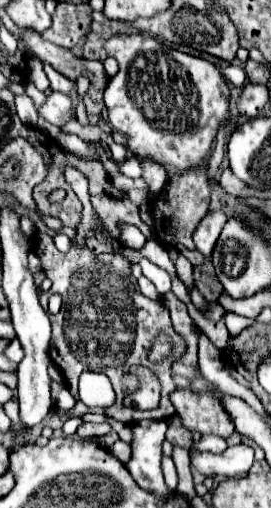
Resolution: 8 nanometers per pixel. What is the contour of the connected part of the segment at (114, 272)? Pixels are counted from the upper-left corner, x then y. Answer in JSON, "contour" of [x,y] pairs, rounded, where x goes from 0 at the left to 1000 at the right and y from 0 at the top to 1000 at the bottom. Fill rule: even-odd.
{"contour":[[[332,392],[310,396],[303,435],[288,443],[288,467],[266,474],[266,490],[251,498],[221,498],[185,463],[133,459],[133,502],[155,514],[155,530],[170,545],[192,553],[177,577],[148,577],[148,596],[170,600],[170,585],[192,577],[221,577],[244,585],[214,620],[185,620],[192,632],[192,671],[185,671],[185,703],[207,722],[221,722],[251,766],[266,778],[288,778],[288,742],[303,730],[369,730],[391,734],[413,758],[443,762],[443,742],[465,730],[465,719],[546,719],[576,734],[598,754],[598,793],[568,809],[502,809],[465,805],[465,797],[428,785],[428,793],[384,805],[384,817],[450,829],[465,837],[494,837],[517,825],[620,825],[649,809],[620,785],[620,778],[649,766],[635,750],[635,707],[672,703],[686,695],[686,671],[664,659],[635,659],[642,667],[642,695],[627,699],[613,719],[561,719],[539,711],[539,695],[561,679],[561,663],[576,652],[605,648],[635,656],[642,644],[627,636],[627,612],[598,593],[546,589],[517,577],[509,553],[480,537],[480,518],[443,502],[450,482],[435,474],[399,470],[369,459],[369,431],[354,427]],[[295,585],[295,589],[273,589]],[[384,620],[384,624],[354,624]]]}

